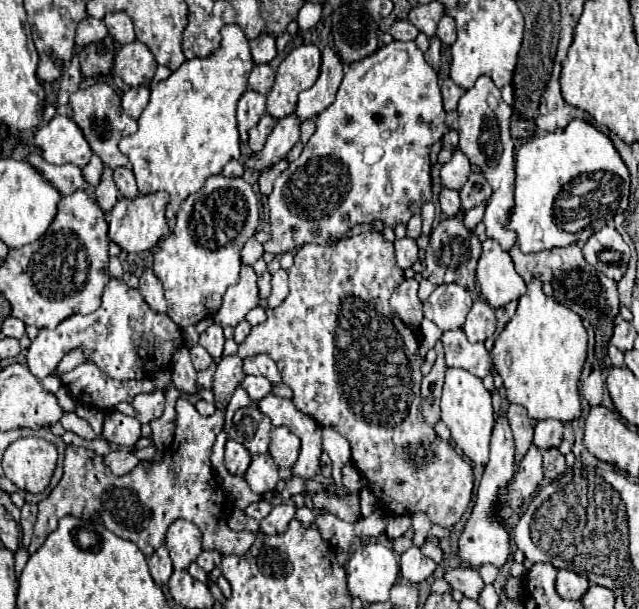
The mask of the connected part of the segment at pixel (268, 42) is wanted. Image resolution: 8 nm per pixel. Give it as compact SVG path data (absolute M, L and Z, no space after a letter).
M262 33L258 39L250 41L250 51L254 57L254 63L270 63L276 57L276 39L274 35Z

